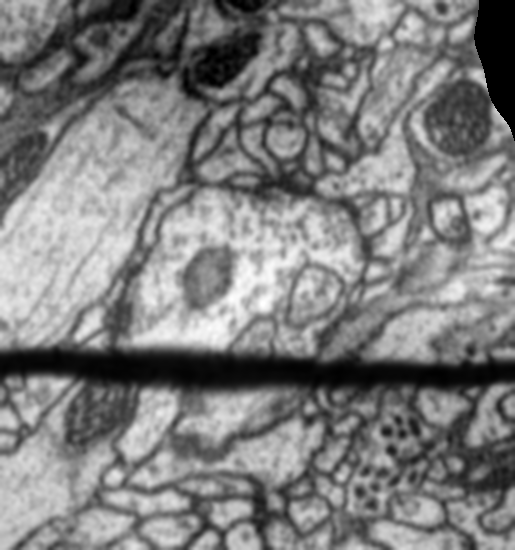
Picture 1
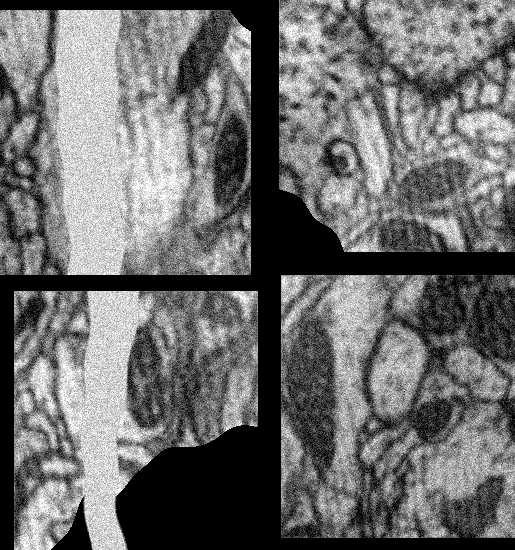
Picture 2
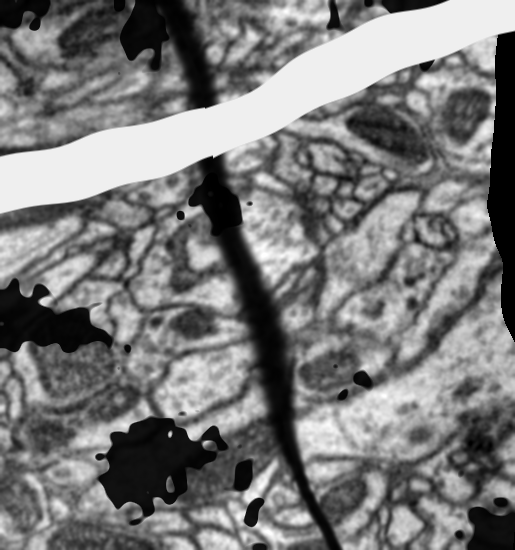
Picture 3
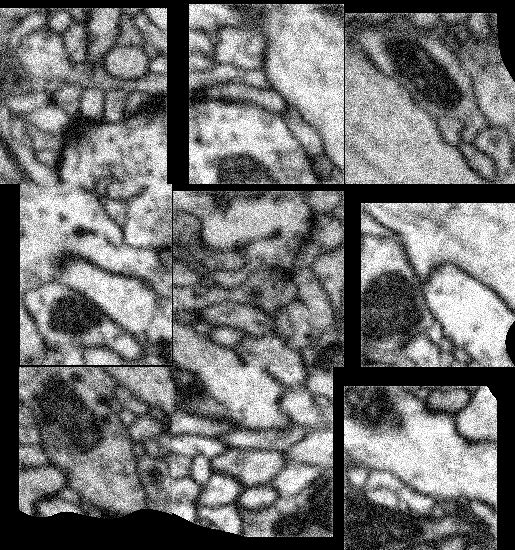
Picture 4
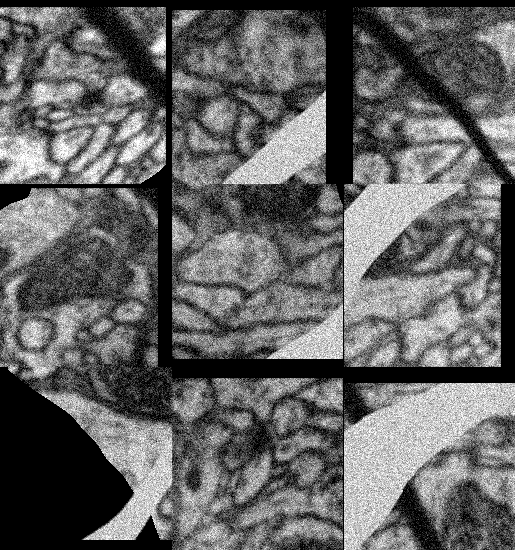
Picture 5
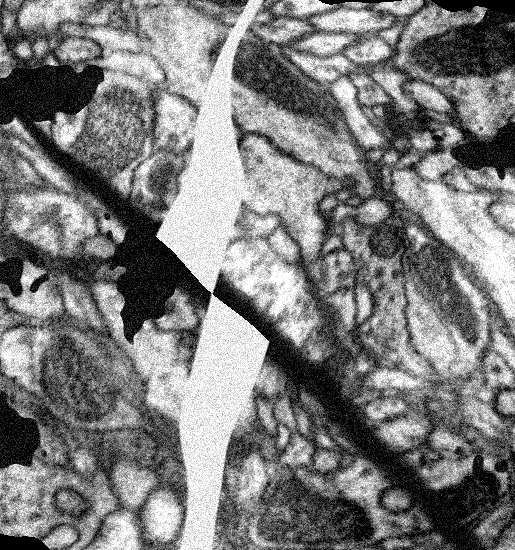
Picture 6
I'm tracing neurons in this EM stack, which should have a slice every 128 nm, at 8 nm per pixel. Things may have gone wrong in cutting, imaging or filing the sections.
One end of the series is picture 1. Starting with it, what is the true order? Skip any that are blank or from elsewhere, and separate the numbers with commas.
1, 4, 2, 3, 6, 5

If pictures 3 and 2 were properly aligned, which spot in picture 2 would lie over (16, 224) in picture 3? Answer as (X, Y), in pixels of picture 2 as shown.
(158, 104)

